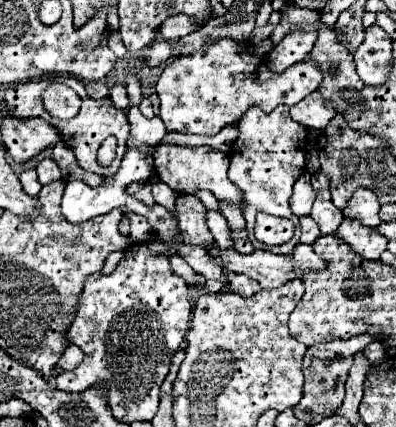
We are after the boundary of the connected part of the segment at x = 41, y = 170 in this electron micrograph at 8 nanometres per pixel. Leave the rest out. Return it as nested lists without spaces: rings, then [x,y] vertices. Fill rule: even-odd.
[[[50,157],[44,159],[44,161],[36,167],[36,173],[38,173],[40,185],[48,185],[48,183],[60,179],[60,169],[58,169],[58,165],[56,165]]]

